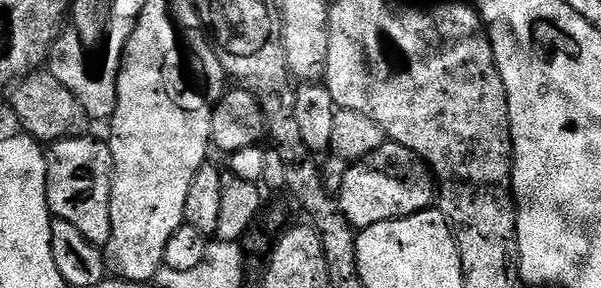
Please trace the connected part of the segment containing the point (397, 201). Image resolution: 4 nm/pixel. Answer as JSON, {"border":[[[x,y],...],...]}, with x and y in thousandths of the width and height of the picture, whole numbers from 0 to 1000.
{"border":[[[644,493],[582,566],[567,656],[557,667],[571,757],[589,799],[624,785],[639,764],[662,764],[719,726],[724,628],[714,580],[669,500]]]}

